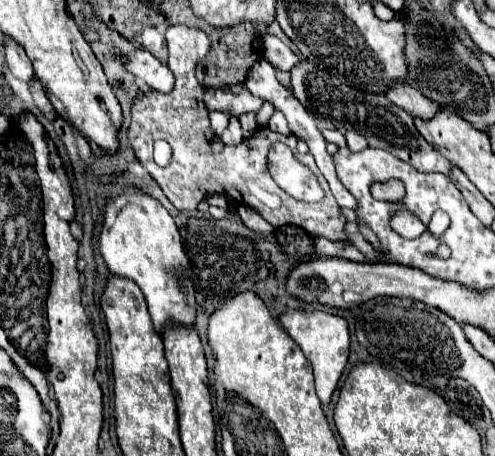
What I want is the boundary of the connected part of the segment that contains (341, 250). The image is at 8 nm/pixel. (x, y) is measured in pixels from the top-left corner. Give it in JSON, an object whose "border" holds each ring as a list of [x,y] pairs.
{"border":[[[313,236],[313,248],[317,252],[317,256],[321,258],[345,258],[351,262],[365,262],[365,256],[351,244],[347,242],[331,242],[319,236]]]}

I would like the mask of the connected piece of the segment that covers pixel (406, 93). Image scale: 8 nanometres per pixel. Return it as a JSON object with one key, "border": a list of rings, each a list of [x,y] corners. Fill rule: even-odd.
{"border":[[[401,80],[393,82],[385,92],[385,96],[399,108],[407,110],[411,116],[419,116],[419,118],[431,118],[437,112],[437,108],[441,108],[437,102],[431,102],[419,90],[411,88],[407,82]]]}

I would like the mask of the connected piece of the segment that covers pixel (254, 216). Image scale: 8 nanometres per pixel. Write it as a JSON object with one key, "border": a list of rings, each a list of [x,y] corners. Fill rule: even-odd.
{"border":[[[239,204],[239,216],[243,220],[243,224],[255,232],[261,232],[261,234],[271,234],[273,232],[273,226],[269,222],[265,222],[253,208],[245,206],[245,204]]]}

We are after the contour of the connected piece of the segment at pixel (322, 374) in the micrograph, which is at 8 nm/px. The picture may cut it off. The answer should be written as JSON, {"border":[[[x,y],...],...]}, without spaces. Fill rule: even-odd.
{"border":[[[289,310],[281,314],[279,322],[283,328],[289,332],[289,336],[299,344],[303,354],[313,366],[315,374],[315,386],[317,386],[317,396],[323,406],[329,404],[333,390],[337,388],[337,382],[341,378],[341,372],[347,364],[349,356],[349,330],[347,330],[347,320],[337,316],[337,314],[327,314],[321,310],[315,312],[305,312],[305,310]]]}

